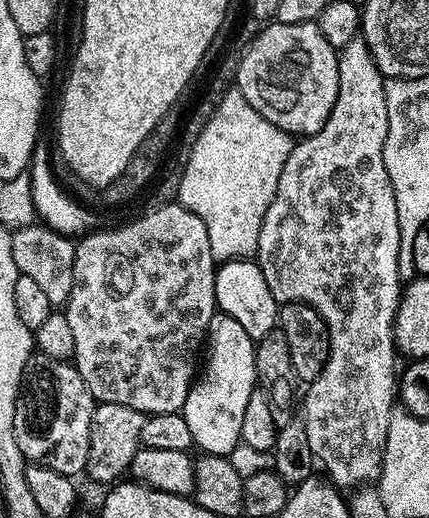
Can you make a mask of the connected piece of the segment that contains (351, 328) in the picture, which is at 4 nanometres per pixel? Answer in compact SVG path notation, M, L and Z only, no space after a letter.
M357 36L338 50L338 100L334 100L334 108L330 108L330 116L326 120L326 124L322 124L322 128L318 132L301 137L293 145L290 156L286 160L286 168L282 168L282 176L278 180L278 192L274 196L274 200L270 200L270 208L266 208L266 216L262 220L262 232L258 232L258 248L254 255L254 261L260 266L276 302L279 304L306 302L320 313L322 320L328 325L328 339L330 340L328 359L319 376L307 383L305 390L308 391L304 394L302 421L306 428L306 436L310 439L310 452L313 459L319 465L320 462L324 465L325 472L323 471L323 473L340 488L344 488L343 486L359 488L365 484L375 483L379 479L386 440L388 439L388 429L390 428L390 416L394 409L392 398L394 402L398 394L398 368L396 370L398 351L392 335L392 325L396 319L396 309L400 303L402 279L398 268L398 248L400 247L398 204L394 204L394 188L390 184L390 176L386 176L386 164L384 163L384 145L388 131L385 81L386 79L380 73L378 64L374 64L370 48L364 42L363 37Z

